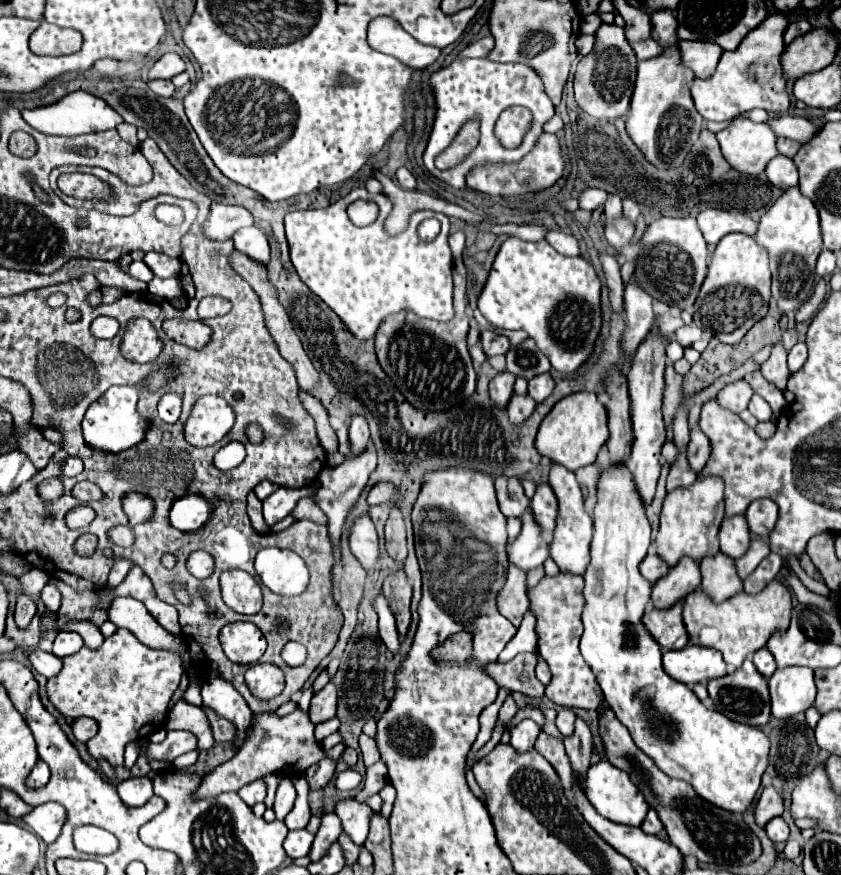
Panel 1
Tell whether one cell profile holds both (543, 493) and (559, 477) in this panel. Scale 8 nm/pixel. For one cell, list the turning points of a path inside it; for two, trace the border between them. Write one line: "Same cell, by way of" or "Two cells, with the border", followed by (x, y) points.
Two cells, with the border (547, 482), (552, 487), (552, 490), (556, 495), (558, 503), (556, 527), (554, 528), (552, 538), (550, 538)

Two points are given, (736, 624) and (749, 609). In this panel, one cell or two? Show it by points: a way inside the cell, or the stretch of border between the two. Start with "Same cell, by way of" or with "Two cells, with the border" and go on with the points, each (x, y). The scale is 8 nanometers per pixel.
Same cell, by way of (744, 618)

